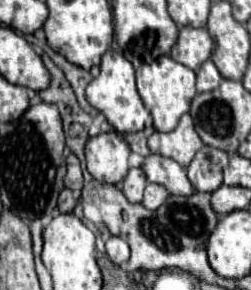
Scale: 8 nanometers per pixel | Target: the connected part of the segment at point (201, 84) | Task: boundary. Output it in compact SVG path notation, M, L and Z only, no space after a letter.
M204 61L200 65L200 69L196 71L196 91L198 93L206 93L206 91L212 91L220 85L222 81L222 75L218 73L216 65L212 61Z

